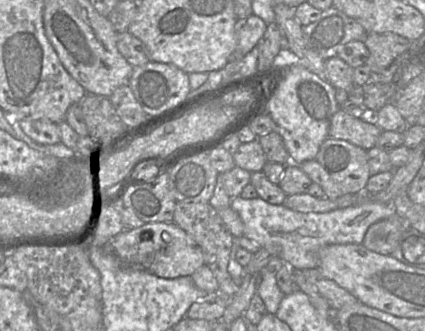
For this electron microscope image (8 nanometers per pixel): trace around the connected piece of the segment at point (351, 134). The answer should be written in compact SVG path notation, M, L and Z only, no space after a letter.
M340 108L333 115L329 136L351 142L365 150L374 147L382 130L371 121L354 117Z

